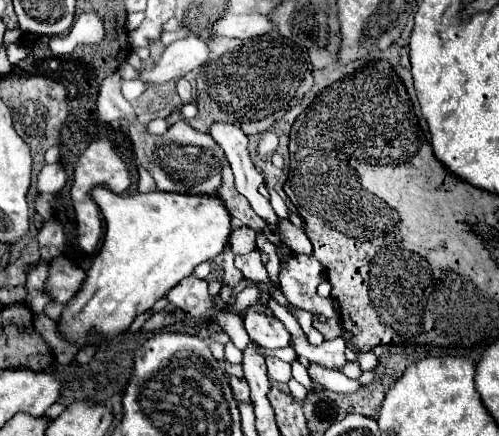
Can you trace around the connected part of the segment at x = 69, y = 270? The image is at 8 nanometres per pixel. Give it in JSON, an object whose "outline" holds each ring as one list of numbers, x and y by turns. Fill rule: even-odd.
{"outline":[[57,256,49,264,49,278,45,282,43,292,51,300,65,304,69,298,73,298,83,280,85,280,85,270,75,268,65,256]]}

